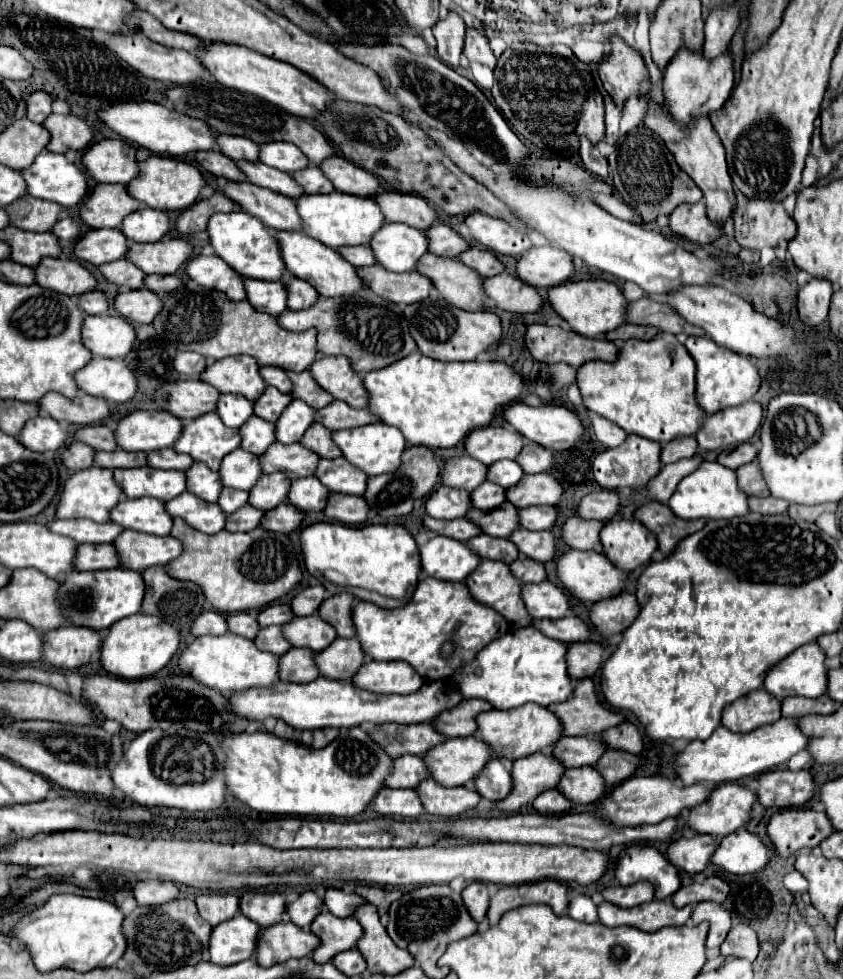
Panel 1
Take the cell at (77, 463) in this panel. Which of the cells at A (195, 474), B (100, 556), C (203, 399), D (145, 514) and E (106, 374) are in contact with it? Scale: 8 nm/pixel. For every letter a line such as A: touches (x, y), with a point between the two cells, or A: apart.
A: apart
B: apart
C: apart
D: apart
E: apart

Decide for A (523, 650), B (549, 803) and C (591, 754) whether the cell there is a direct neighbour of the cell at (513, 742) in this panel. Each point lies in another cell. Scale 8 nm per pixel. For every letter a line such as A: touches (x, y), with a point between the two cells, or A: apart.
A: touches (522, 705)
B: apart
C: touches (556, 742)

